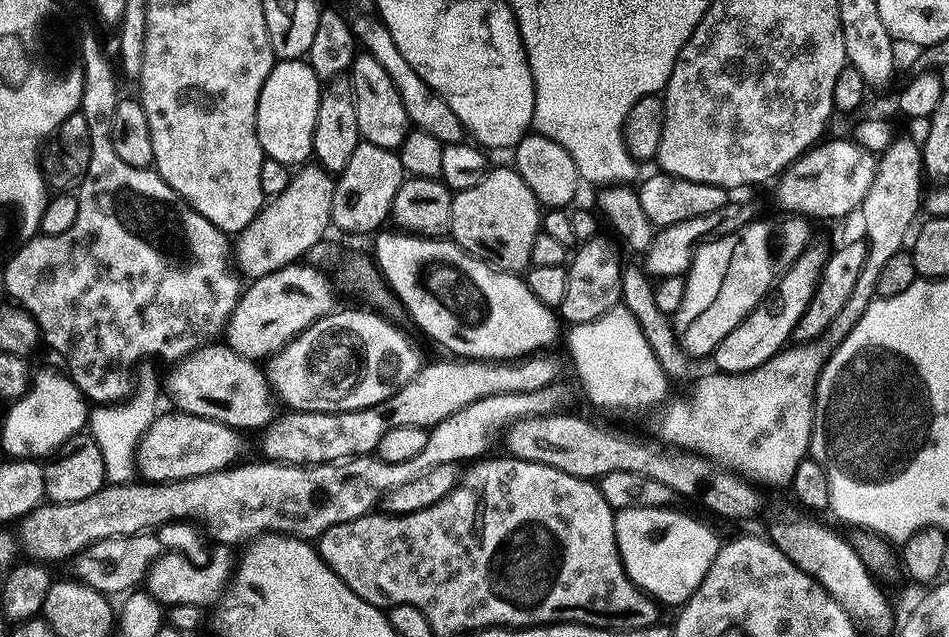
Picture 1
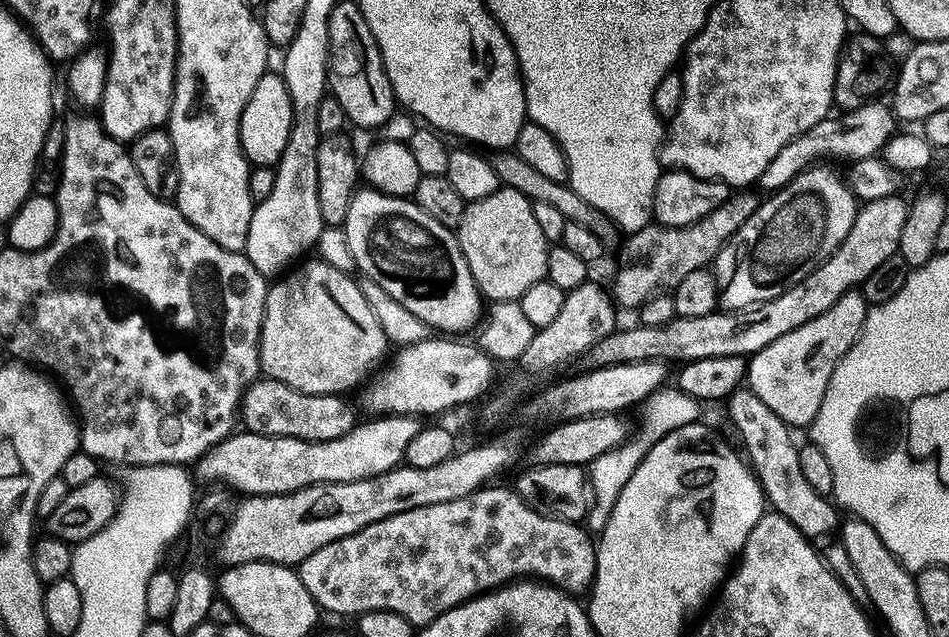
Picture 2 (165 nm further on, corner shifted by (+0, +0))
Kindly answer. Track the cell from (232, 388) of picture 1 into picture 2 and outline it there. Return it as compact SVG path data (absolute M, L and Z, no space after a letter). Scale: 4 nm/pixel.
M261 378L244 395L242 424L255 436L294 438L311 444L334 442L358 427L356 412L346 401L344 396L302 394L277 380Z

